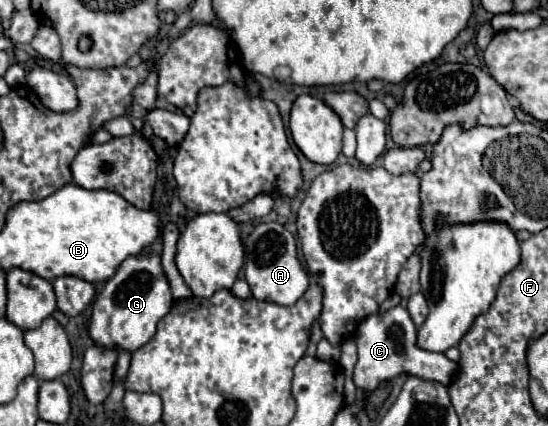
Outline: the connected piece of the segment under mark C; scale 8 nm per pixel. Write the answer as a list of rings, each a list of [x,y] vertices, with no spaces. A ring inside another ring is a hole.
[[[393,306],[385,310],[383,314],[367,316],[357,328],[355,344],[359,350],[359,358],[357,358],[355,372],[353,372],[353,382],[355,382],[355,388],[363,396],[369,396],[381,382],[395,378],[403,372],[411,376],[419,376],[423,380],[441,382],[445,386],[453,380],[457,372],[457,364],[447,360],[443,354],[427,352],[417,346],[417,328],[403,306]]]

